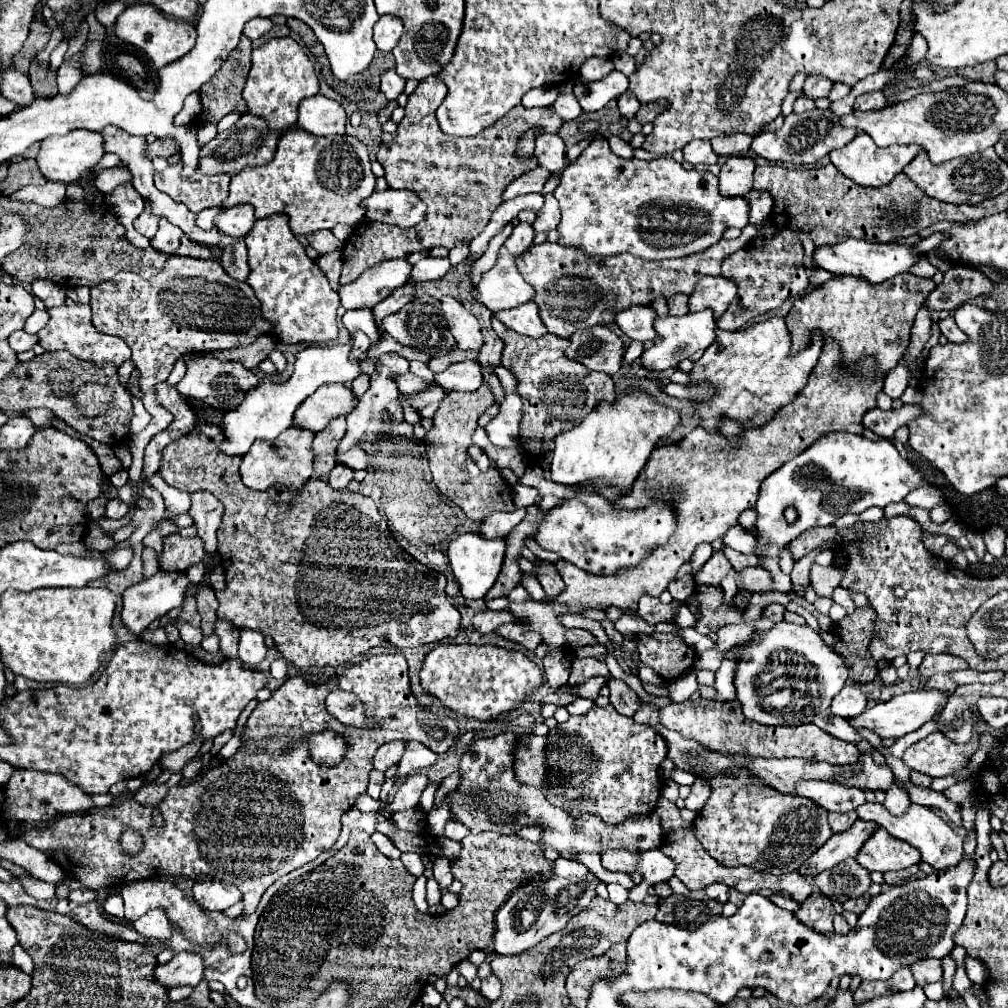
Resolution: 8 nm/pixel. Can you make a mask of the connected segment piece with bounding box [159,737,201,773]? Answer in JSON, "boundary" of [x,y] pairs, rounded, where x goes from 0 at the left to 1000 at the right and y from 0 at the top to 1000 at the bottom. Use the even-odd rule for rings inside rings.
{"boundary":[[[195,731],[191,737],[180,741],[178,745],[172,745],[172,747],[168,747],[168,749],[162,749],[160,755],[158,755],[160,763],[162,763],[162,765],[168,765],[168,767],[180,767],[182,761],[195,749],[197,741],[199,741],[199,733]]]}

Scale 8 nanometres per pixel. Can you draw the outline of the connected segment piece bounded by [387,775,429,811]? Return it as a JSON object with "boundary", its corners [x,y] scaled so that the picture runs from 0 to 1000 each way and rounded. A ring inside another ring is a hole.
{"boundary":[[[408,769],[408,771],[404,771],[404,773],[396,779],[396,783],[394,783],[394,787],[392,787],[392,795],[386,797],[384,801],[386,801],[388,805],[412,803],[412,801],[416,799],[416,791],[418,791],[420,783],[424,781],[424,777],[426,777],[426,775],[424,775],[422,769]]]}

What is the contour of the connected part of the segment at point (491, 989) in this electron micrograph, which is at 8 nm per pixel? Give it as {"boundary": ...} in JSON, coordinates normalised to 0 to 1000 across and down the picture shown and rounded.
{"boundary":[[[485,967],[483,971],[479,971],[479,975],[477,975],[477,987],[483,989],[485,993],[495,991],[495,987],[497,987],[497,973],[491,967]]]}

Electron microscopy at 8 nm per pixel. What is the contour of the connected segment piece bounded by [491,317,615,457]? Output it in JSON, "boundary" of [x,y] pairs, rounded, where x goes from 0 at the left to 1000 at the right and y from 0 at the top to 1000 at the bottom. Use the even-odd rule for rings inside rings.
{"boundary":[[[487,314],[487,320],[501,340],[497,362],[505,366],[515,380],[513,388],[519,398],[515,438],[525,453],[539,453],[545,445],[549,445],[551,432],[570,424],[570,420],[576,420],[596,398],[606,400],[606,396],[610,396],[610,382],[604,372],[592,370],[592,378],[588,378],[588,370],[582,368],[582,364],[561,354],[564,336],[557,336],[549,330],[539,336],[527,336],[499,324],[499,320],[491,314]]]}

